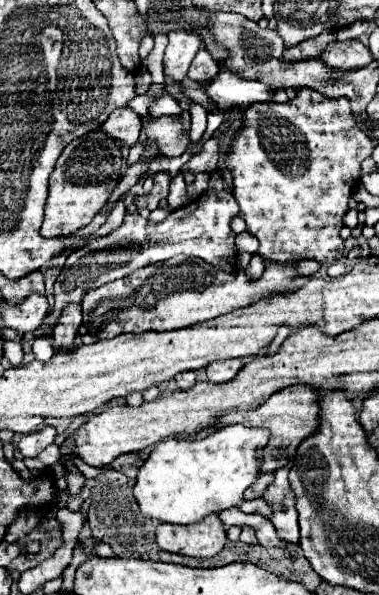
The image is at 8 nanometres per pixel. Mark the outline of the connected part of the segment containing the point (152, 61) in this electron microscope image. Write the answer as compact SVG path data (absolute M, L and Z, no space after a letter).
M156 32L154 34L154 50L150 52L150 56L142 62L142 68L148 70L152 74L152 82L154 84L164 84L164 66L162 66L162 58L164 58L164 50L168 44L168 38L164 32Z

